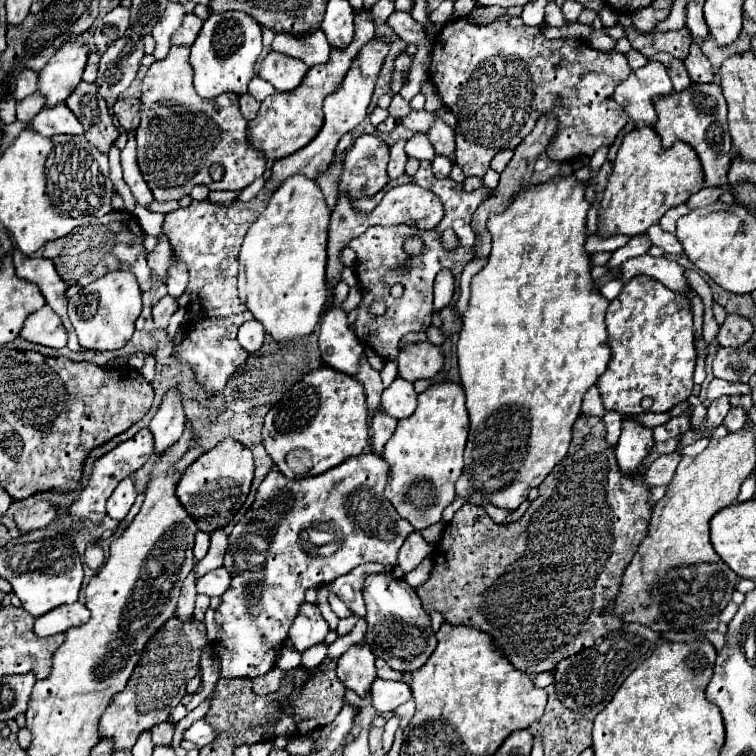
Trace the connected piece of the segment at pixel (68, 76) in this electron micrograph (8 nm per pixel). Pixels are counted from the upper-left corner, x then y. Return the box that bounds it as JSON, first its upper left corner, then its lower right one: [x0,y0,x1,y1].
[37,42,89,106]

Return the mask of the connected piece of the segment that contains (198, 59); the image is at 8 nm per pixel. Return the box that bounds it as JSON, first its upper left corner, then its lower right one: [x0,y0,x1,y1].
[189,12,261,98]

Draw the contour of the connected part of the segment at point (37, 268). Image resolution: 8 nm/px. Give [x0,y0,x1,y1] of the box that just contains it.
[13,248,84,352]

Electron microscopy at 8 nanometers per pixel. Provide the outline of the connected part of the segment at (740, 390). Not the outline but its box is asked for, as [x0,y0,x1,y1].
[707,378,749,400]

